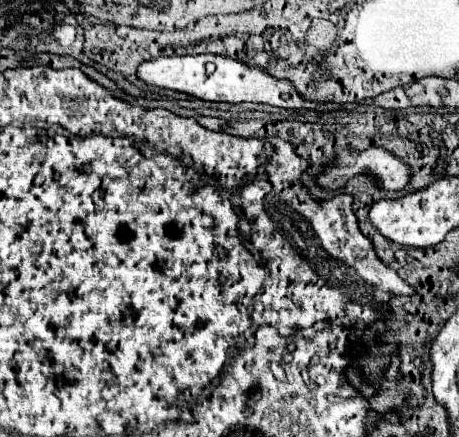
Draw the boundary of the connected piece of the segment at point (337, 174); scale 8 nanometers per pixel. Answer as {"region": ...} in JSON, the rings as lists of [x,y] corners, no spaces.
{"region":[[[368,148],[364,152],[346,150],[342,156],[336,156],[334,166],[328,168],[318,182],[326,188],[344,188],[346,180],[354,174],[378,176],[384,190],[400,190],[410,178],[408,166],[394,154],[382,148]]]}

